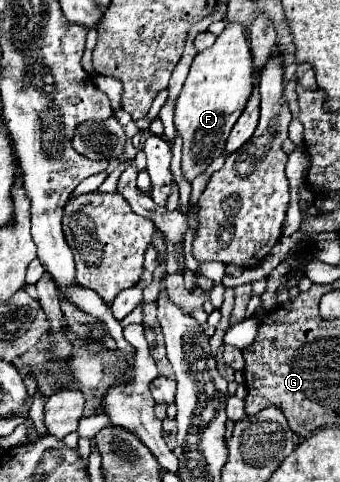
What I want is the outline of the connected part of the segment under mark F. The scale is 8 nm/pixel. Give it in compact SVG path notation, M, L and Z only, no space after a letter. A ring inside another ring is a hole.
M228 22L214 46L194 56L188 78L176 100L174 126L184 140L182 174L188 182L200 176L212 164L212 160L224 152L226 138L244 110L244 104L252 92L252 84L252 56L246 32L240 24Z

